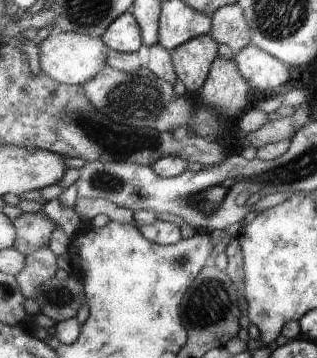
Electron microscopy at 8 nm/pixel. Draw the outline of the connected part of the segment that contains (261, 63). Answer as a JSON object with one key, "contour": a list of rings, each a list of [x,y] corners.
{"contour":[[[250,44],[233,57],[253,91],[275,90],[289,80],[289,67],[257,45]]]}

